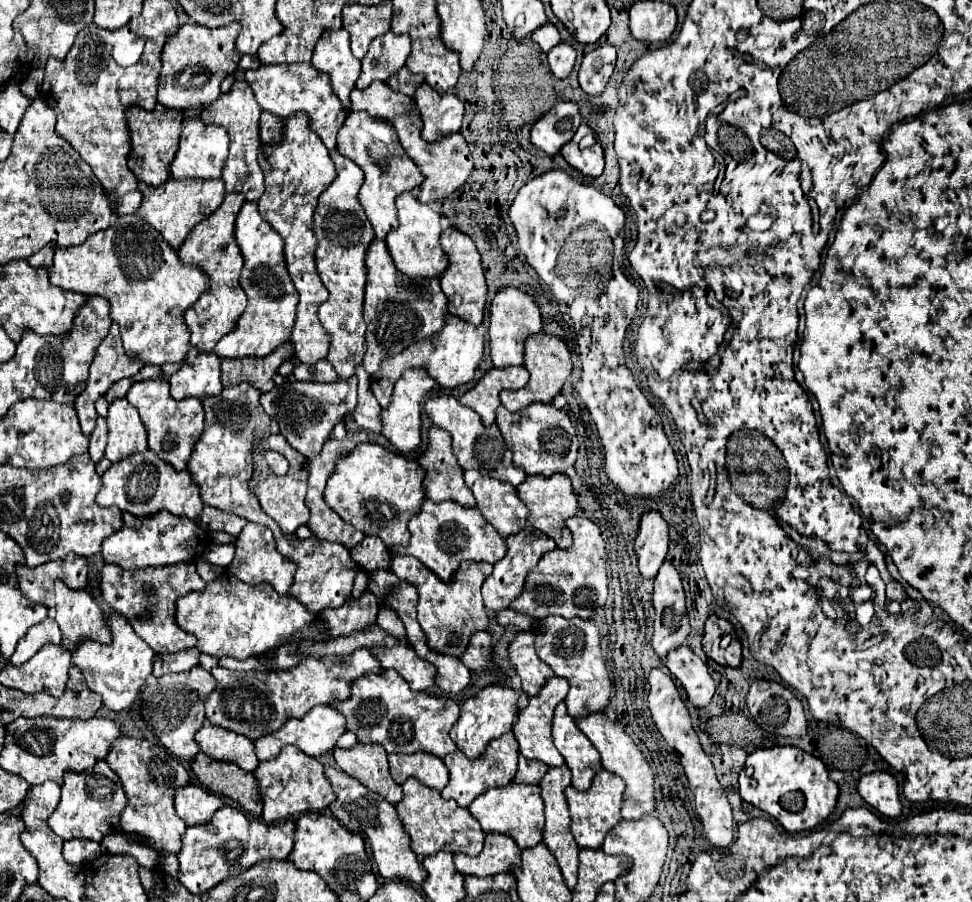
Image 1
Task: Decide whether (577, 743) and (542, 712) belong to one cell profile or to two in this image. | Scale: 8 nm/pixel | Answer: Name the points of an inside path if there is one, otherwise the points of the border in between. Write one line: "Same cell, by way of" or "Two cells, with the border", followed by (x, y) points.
Two cells, with the border (564, 702), (561, 702), (554, 711), (552, 737), (556, 749), (558, 749), (560, 755), (564, 757), (565, 764)

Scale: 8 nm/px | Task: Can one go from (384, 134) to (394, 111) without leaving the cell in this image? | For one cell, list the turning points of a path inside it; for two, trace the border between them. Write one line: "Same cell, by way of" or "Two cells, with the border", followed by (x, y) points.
Two cells, with the border (351, 112), (365, 111), (372, 117), (389, 121), (394, 126), (396, 135), (400, 140), (400, 145), (404, 148), (406, 155), (414, 161), (422, 174)

